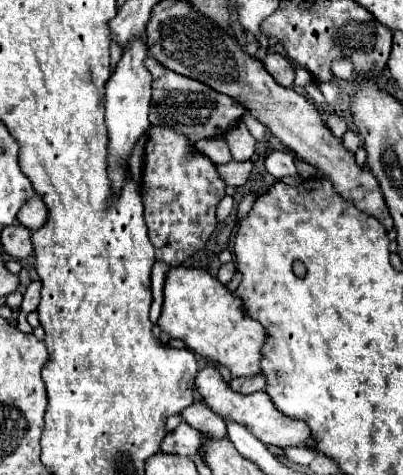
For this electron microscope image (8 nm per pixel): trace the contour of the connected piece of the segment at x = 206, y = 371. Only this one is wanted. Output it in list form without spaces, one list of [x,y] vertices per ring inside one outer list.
[[[208,363],[206,367],[202,367],[198,371],[196,377],[196,391],[202,395],[202,401],[216,413],[220,415],[224,421],[236,421],[240,425],[244,425],[246,429],[250,429],[250,433],[254,437],[258,437],[264,445],[276,445],[276,447],[288,447],[288,445],[310,445],[310,429],[304,421],[296,421],[290,419],[286,415],[282,415],[274,403],[270,401],[270,397],[264,391],[258,393],[250,393],[250,395],[242,395],[242,393],[234,393],[230,391],[228,383],[222,379],[220,371]]]

